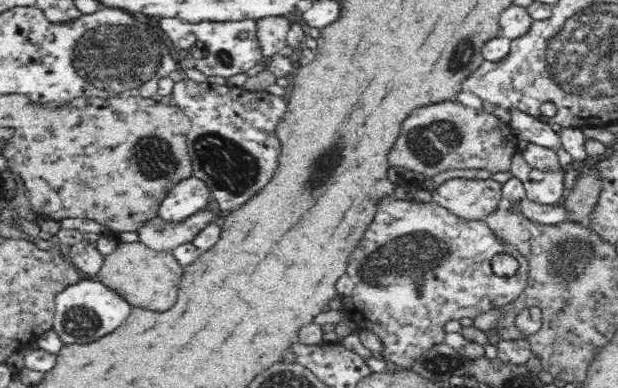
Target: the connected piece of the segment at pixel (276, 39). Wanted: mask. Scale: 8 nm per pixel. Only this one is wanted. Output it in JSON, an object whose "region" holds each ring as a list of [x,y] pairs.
{"region":[[[265,16],[257,20],[256,35],[261,47],[262,59],[260,67],[266,64],[277,52],[281,52],[287,44],[287,33],[290,29],[289,16]]]}

